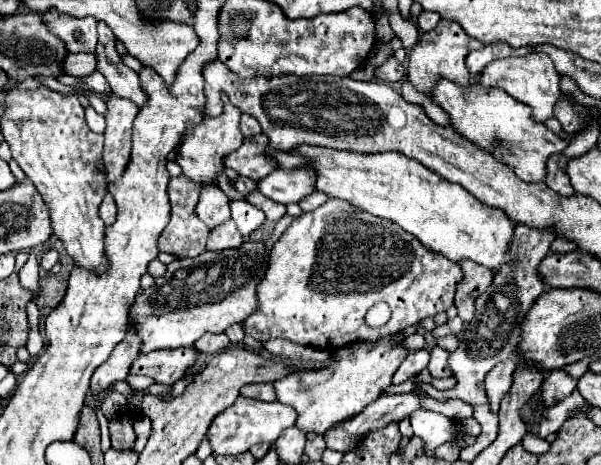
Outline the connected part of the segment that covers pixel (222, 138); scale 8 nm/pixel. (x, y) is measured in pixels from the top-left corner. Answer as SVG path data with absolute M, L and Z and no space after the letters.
M222 98L222 102L224 102L224 114L220 114L218 118L204 116L198 126L192 126L186 132L186 136L184 136L184 140L182 140L180 148L178 148L180 156L176 156L176 162L180 164L184 174L190 180L200 182L202 186L212 184L216 174L220 170L224 170L222 158L226 154L234 152L242 144L242 134L240 134L240 116L242 116L242 112L236 106L230 106L230 102L226 102L226 98Z

